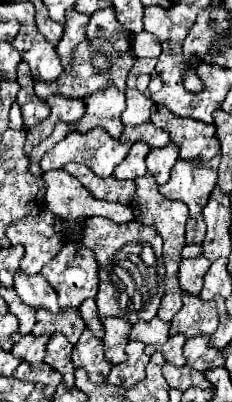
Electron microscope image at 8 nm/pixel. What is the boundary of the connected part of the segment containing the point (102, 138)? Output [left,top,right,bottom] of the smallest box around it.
[40,127,132,177]

